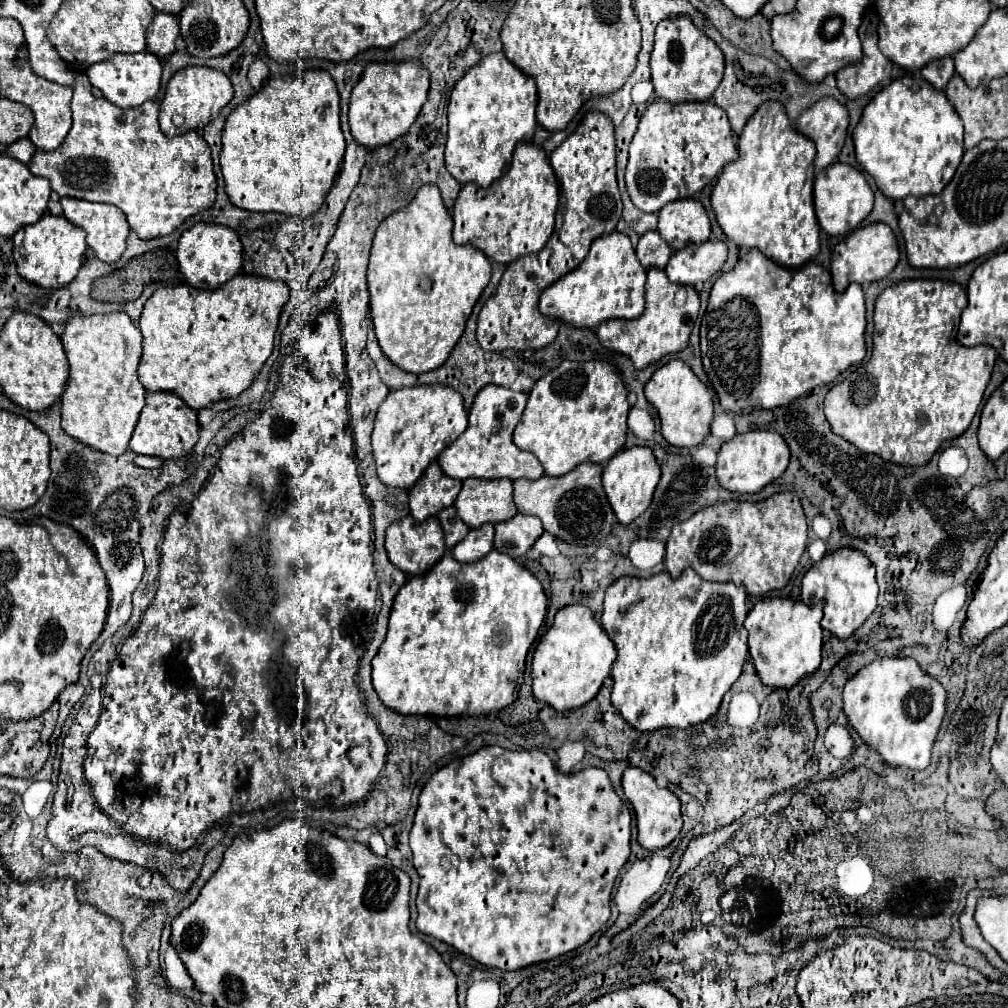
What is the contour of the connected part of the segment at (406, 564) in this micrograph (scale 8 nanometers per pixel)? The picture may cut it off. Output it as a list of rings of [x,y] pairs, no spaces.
[[[413,516],[395,520],[385,532],[385,548],[387,548],[389,560],[397,568],[401,568],[405,574],[411,576],[411,574],[427,572],[445,554],[445,542],[443,542],[443,532],[441,532],[439,520],[433,516],[423,522],[413,520]]]

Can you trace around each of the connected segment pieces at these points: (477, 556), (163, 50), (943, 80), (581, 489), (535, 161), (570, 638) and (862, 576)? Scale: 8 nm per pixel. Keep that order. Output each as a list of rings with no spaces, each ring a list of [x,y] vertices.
[[[483,524],[479,528],[471,528],[469,534],[465,536],[465,540],[461,540],[461,544],[457,544],[451,552],[453,558],[459,562],[475,562],[481,560],[481,556],[485,556],[491,548],[493,548],[493,524]]]
[[[157,12],[147,28],[147,48],[159,58],[167,58],[175,52],[175,40],[179,36],[177,16],[167,12]]]
[[[945,56],[945,58],[939,58],[939,60],[931,60],[927,66],[921,68],[921,76],[927,82],[931,82],[937,90],[943,90],[953,74],[955,74],[955,66],[953,66],[953,58],[951,56]]]
[[[583,462],[567,476],[559,478],[541,476],[539,480],[525,480],[525,478],[515,480],[513,498],[519,512],[539,516],[547,532],[569,544],[581,544],[581,546],[595,544],[601,538],[605,538],[615,524],[615,514],[603,492],[601,466],[593,462]]]
[[[519,142],[507,174],[489,188],[481,188],[473,182],[461,188],[453,206],[453,240],[479,248],[495,262],[509,264],[519,256],[539,252],[547,244],[555,228],[557,206],[559,184],[549,164],[549,156],[533,142]]]
[[[571,604],[561,608],[555,614],[553,626],[547,630],[545,636],[541,636],[535,652],[533,652],[533,662],[531,662],[531,676],[533,676],[533,696],[541,702],[551,704],[555,710],[563,712],[563,710],[573,710],[573,708],[581,708],[585,706],[589,700],[595,698],[595,694],[599,692],[603,680],[609,676],[611,672],[611,664],[615,662],[615,644],[613,640],[607,636],[607,632],[601,628],[601,624],[595,620],[593,612],[589,612],[589,608],[581,606],[581,604]]]
[[[839,548],[823,556],[805,572],[801,580],[801,600],[809,606],[825,600],[821,626],[837,638],[849,638],[877,606],[875,566],[867,560],[863,552],[853,548]]]

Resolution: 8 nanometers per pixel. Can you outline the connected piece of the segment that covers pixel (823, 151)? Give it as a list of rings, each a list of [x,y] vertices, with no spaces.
[[[825,96],[825,100],[819,100],[817,104],[813,104],[813,108],[807,108],[799,116],[797,130],[807,138],[811,138],[817,146],[815,156],[817,170],[837,162],[837,156],[847,138],[847,128],[849,128],[847,108],[833,96]]]

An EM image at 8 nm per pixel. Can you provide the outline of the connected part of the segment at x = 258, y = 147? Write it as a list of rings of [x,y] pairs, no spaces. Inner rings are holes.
[[[307,70],[301,72],[297,76],[279,76],[279,78],[269,78],[259,92],[255,92],[249,100],[245,100],[243,104],[239,104],[237,108],[233,108],[233,112],[227,116],[225,120],[225,128],[223,128],[223,150],[221,150],[221,170],[223,170],[223,178],[225,178],[225,190],[229,200],[245,210],[255,210],[255,212],[285,212],[291,216],[299,216],[299,218],[307,218],[313,212],[317,212],[317,208],[323,204],[325,194],[329,192],[331,184],[335,182],[335,174],[339,172],[341,160],[345,154],[345,138],[339,126],[339,94],[337,94],[337,86],[333,82],[333,78],[329,76],[327,70]]]

